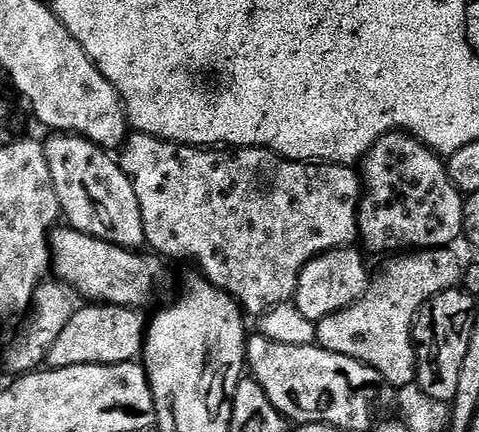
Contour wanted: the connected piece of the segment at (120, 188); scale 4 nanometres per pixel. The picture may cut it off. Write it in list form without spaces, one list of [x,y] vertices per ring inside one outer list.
[[[58,132],[52,133],[50,137],[43,142],[45,160],[62,217],[71,229],[123,250],[138,251],[145,242],[141,208],[122,165],[116,159],[114,162],[108,151],[87,138]]]

